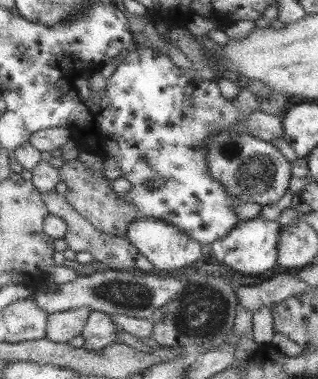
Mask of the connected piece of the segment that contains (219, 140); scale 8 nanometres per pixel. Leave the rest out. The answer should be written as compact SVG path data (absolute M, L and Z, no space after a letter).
M231 131L211 139L207 143L206 150L214 179L222 182L224 187L228 187L228 191L239 202L256 202L263 208L266 204L280 202L290 192L294 166L274 142L265 142L250 134Z

